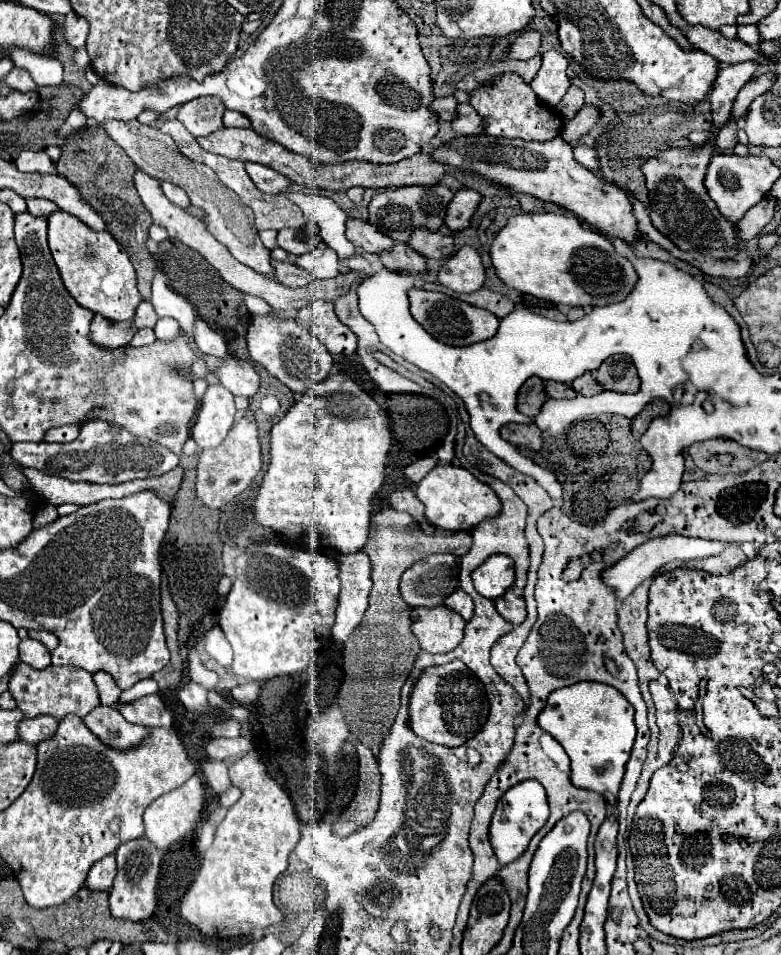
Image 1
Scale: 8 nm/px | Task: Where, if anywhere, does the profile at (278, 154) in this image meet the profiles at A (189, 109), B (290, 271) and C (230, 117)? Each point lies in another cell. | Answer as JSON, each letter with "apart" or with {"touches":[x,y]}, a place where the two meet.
{"A":{"touches":[211,133]},"B":"apart","C":{"touches":[237,127]}}

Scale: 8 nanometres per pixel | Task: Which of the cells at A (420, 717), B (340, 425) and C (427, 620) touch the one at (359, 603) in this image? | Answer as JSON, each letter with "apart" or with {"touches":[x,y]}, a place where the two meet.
{"A":"apart","B":{"touches":[354,551]},"C":"apart"}

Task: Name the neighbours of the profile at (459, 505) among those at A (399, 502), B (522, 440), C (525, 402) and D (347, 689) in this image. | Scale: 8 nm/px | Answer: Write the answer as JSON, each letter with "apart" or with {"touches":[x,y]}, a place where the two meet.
{"A":{"touches":[420,501]},"B":"apart","C":"apart","D":{"touches":[453,531]}}

